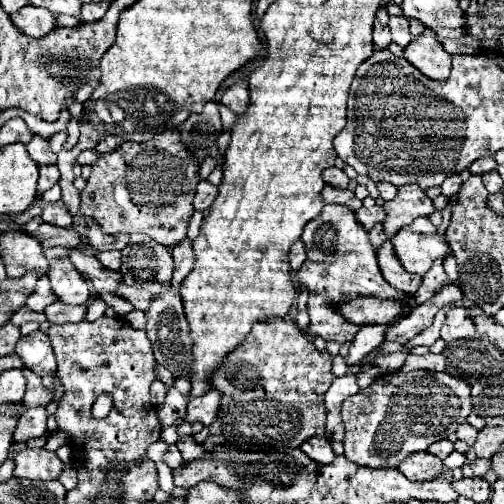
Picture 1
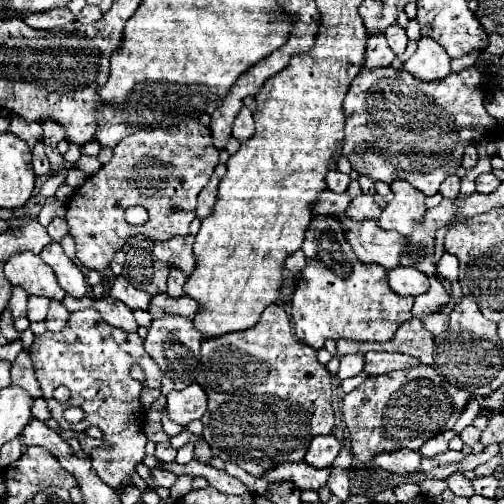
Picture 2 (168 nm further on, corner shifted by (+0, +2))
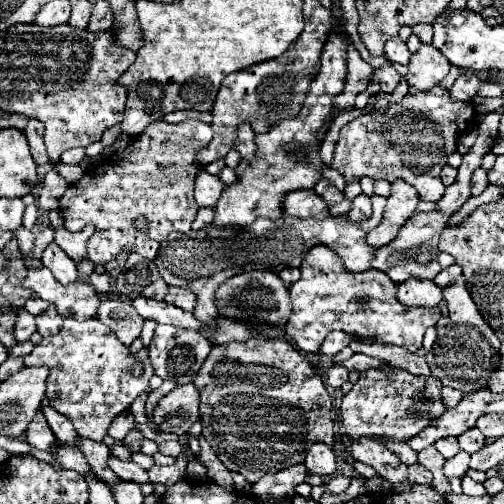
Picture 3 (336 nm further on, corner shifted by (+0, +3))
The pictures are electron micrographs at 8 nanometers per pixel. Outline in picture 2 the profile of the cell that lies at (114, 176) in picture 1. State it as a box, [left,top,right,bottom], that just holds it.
[66,119,218,271]

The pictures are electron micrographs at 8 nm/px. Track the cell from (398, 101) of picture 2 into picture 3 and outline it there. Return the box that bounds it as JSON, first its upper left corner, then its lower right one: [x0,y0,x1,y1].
[332,86,468,202]

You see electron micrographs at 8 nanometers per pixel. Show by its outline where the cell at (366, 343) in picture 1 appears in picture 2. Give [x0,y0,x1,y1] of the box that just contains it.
[336,353,364,379]

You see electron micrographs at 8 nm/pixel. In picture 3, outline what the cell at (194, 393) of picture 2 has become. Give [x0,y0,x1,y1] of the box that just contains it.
[152,382,200,436]

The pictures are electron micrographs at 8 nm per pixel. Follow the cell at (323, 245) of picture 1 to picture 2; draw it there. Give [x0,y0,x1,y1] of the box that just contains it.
[292,215,414,349]

